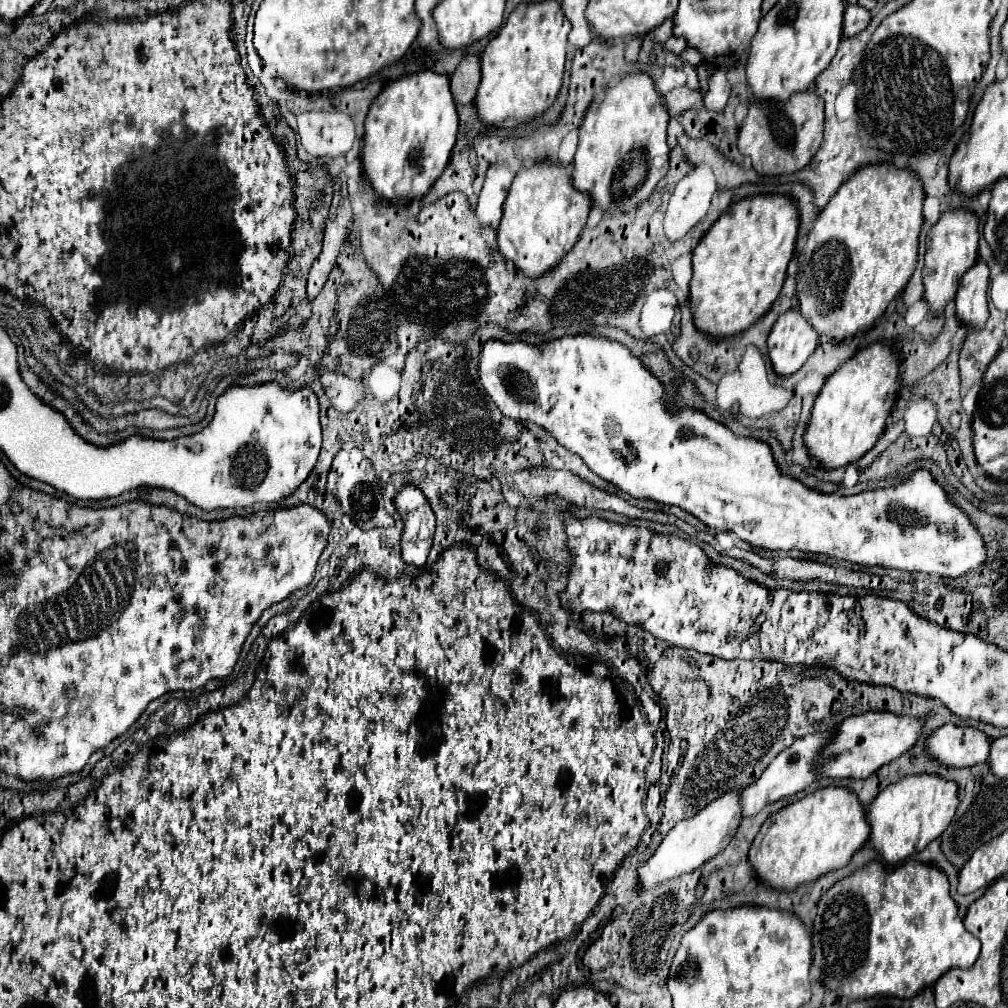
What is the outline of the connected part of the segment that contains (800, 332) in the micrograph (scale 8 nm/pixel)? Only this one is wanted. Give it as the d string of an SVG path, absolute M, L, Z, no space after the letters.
M798 309L786 311L768 335L768 355L778 375L796 373L818 347L818 333Z

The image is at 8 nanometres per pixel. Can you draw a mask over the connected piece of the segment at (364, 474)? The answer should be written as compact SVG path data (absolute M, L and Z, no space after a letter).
M344 449L336 455L336 459L332 463L332 469L328 473L326 489L336 495L344 513L350 515L352 521L360 529L364 529L364 531L368 531L368 529L386 529L386 527L394 525L394 519L384 509L382 491L378 487L374 467L372 467L370 459L360 449Z

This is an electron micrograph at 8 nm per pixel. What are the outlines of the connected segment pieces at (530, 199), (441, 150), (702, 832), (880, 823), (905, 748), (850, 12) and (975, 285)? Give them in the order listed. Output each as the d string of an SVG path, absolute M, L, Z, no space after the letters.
M546 159L520 169L504 201L504 213L498 227L500 253L528 277L540 277L554 269L578 241L590 207L590 195L574 189L572 177L562 163Z
M418 71L416 75L404 75L404 79L394 79L386 83L382 93L370 105L366 117L366 135L362 147L362 167L368 175L372 187L380 197L394 203L410 203L416 197L422 197L432 183L444 171L450 151L456 143L458 131L458 113L456 103L450 93L450 79L436 71Z
M744 787L730 789L722 797L714 799L712 803L708 803L708 807L704 807L702 811L698 811L694 817L688 817L688 819L682 819L680 823L676 823L676 827L672 827L668 831L668 835L664 837L664 841L660 843L660 847L656 849L656 853L650 857L650 861L644 863L638 869L640 885L642 887L652 887L652 885L658 885L658 883L662 883L666 879L680 877L684 873L694 871L704 861L708 861L716 853L720 853L730 843L730 839L734 837L736 829L740 827L740 821L742 821L740 791L742 789Z
M906 775L894 785L888 785L868 807L868 823L872 827L870 841L874 849L892 865L922 851L930 841L942 835L950 825L958 807L958 787L942 775Z
M870 711L848 717L836 727L836 739L832 739L826 751L826 761L822 769L824 773L820 777L834 777L834 779L870 777L892 759L908 753L922 735L922 729L924 719L912 719L908 715L892 715L890 711Z
M846 5L844 11L844 37L858 35L870 23L870 11L862 9L860 5Z
M978 259L962 277L958 293L956 293L956 315L960 323L972 327L984 327L988 319L988 303L986 303L986 289L988 289L988 265Z

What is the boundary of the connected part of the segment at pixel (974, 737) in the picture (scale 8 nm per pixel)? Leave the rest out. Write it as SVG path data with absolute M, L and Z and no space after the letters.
M942 725L928 737L928 751L934 759L950 767L972 767L988 761L992 741L974 727Z

